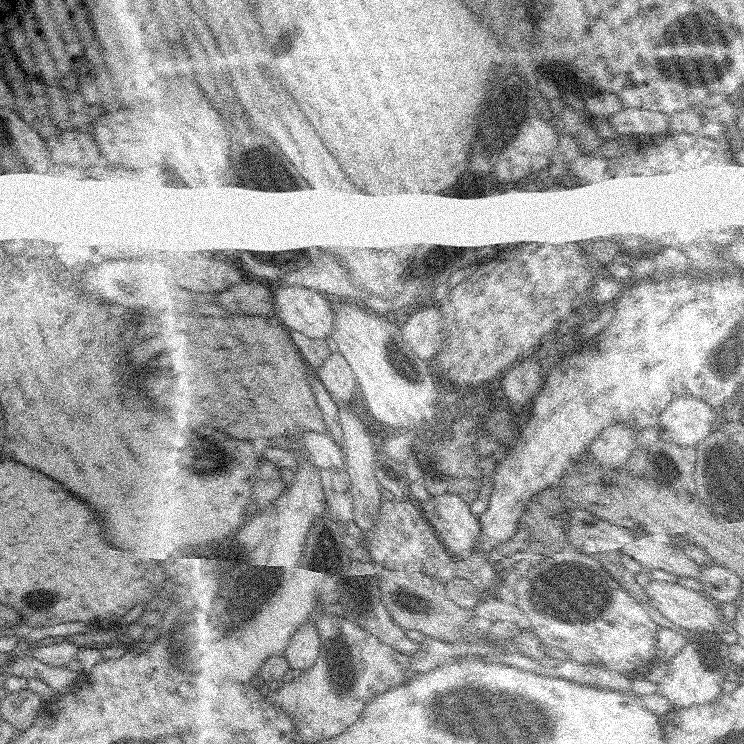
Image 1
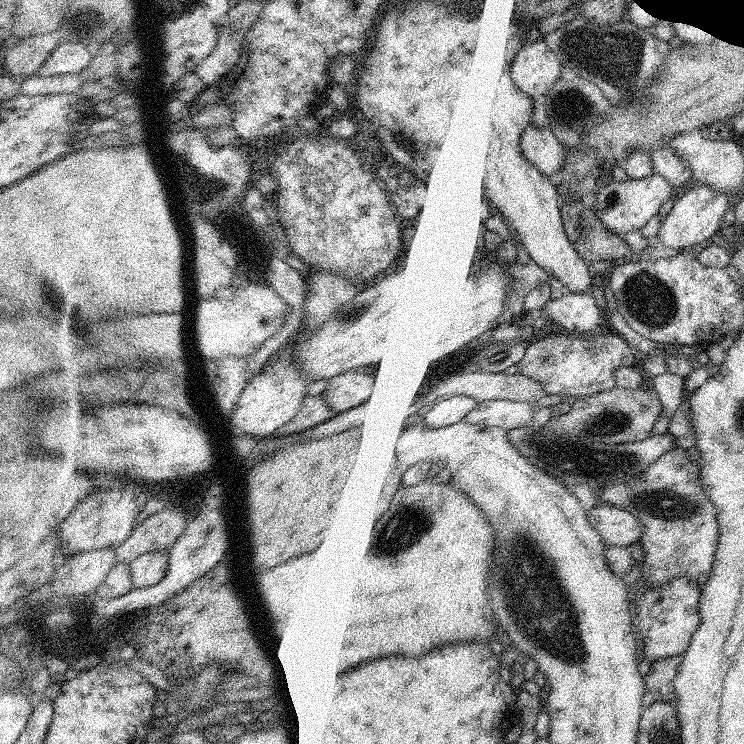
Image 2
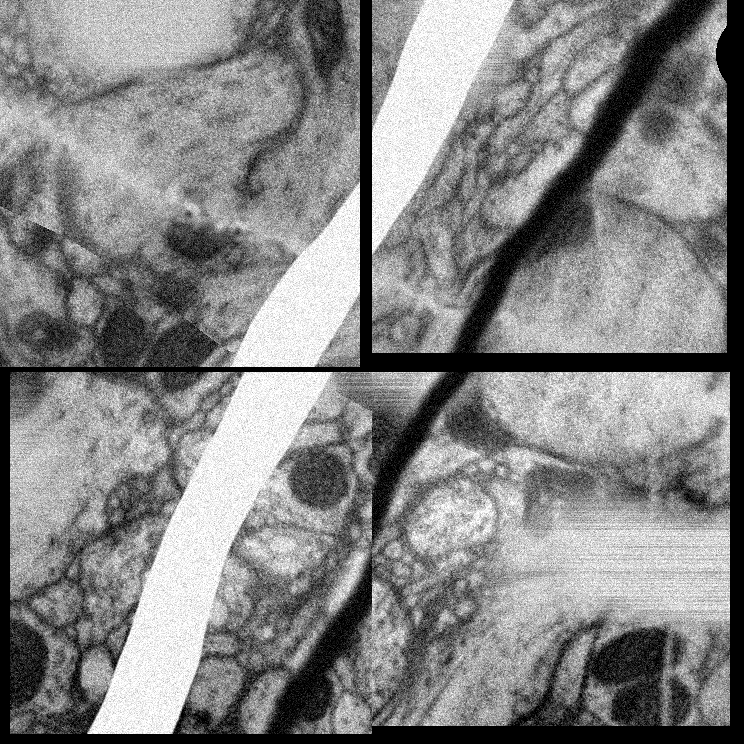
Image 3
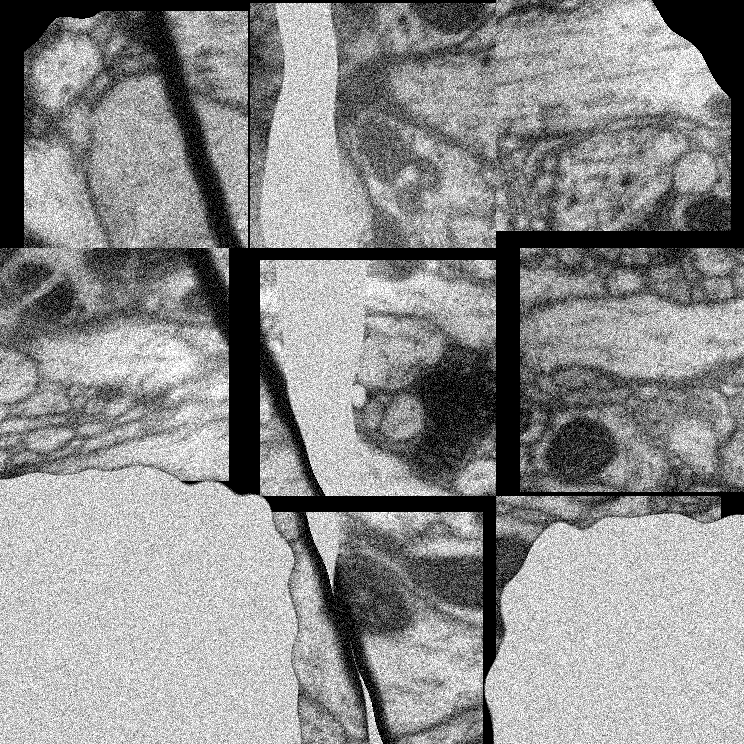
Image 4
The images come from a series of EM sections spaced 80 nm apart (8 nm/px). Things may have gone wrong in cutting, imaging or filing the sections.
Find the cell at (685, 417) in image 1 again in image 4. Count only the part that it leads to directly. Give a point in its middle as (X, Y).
(697, 171)

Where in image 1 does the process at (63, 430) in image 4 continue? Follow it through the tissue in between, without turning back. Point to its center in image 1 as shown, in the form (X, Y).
(74, 250)

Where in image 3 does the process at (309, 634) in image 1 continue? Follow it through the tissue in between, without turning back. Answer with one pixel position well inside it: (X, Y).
(87, 302)

